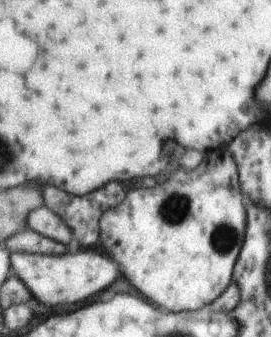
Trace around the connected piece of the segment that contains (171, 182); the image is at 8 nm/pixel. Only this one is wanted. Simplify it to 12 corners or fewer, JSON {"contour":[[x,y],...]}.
{"contour":[[206,152],[99,220],[166,312],[228,288],[246,228],[236,162]]}

